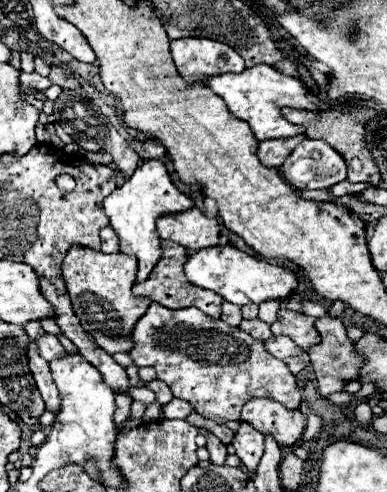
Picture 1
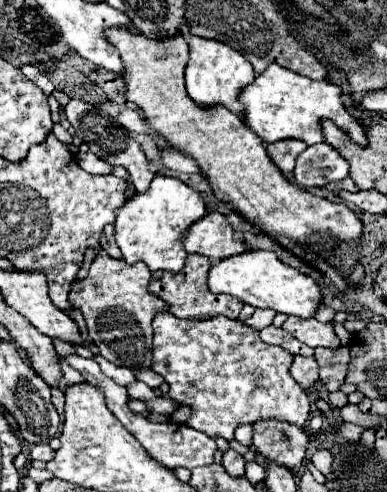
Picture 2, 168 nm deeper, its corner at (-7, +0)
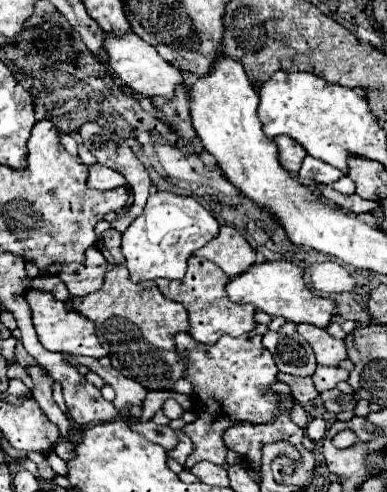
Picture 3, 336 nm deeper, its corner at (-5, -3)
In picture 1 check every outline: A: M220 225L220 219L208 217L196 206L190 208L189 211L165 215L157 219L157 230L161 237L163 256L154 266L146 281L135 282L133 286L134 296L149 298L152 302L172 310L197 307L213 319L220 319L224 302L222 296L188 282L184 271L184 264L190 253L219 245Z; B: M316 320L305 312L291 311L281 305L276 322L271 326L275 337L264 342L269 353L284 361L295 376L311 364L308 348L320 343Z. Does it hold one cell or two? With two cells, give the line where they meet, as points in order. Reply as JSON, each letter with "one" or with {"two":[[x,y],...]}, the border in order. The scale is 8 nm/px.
{"A":{"two":[[161,240],[172,240],[181,244],[190,252]]},"B":{"two":[[275,336],[287,336],[306,350]]}}

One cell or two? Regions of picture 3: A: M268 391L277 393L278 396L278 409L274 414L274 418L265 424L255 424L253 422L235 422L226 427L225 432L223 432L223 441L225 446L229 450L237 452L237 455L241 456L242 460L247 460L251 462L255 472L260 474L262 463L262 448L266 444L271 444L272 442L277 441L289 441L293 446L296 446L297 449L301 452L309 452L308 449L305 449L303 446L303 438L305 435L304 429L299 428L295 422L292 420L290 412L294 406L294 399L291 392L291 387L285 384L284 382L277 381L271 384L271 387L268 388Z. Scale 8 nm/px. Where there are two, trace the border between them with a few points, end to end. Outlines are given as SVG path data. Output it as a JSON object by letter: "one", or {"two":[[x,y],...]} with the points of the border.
{"A":"one"}

